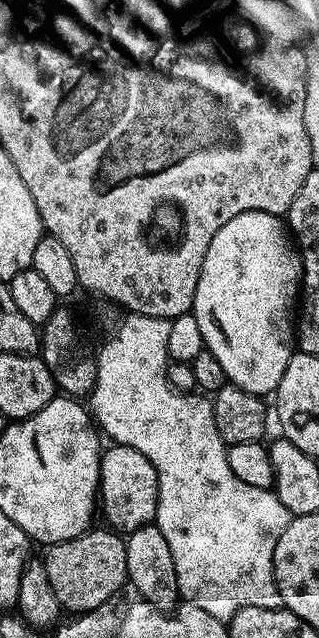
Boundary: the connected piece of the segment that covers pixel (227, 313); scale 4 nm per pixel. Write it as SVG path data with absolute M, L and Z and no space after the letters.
M259 210L235 214L235 218L231 218L231 222L227 222L219 230L219 234L215 234L215 238L211 238L211 246L207 246L207 254L203 258L203 270L199 274L199 282L195 286L195 298L191 311L195 322L199 322L199 334L203 334L204 351L215 354L219 366L223 366L223 374L228 383L262 398L268 397L268 392L269 395L276 393L279 382L283 378L283 370L287 370L287 362L295 351L295 309L299 304L299 293L302 287L301 253L297 251L286 221L282 217L272 216Z

